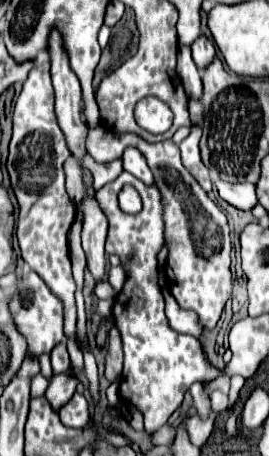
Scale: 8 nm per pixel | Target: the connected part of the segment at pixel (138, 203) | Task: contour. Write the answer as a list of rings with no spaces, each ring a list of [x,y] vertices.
[[[126,185],[120,191],[118,203],[120,203],[120,209],[124,213],[128,213],[128,215],[136,215],[140,211],[140,207],[142,207],[142,199],[140,199],[140,195],[136,193],[136,189],[132,185]]]

